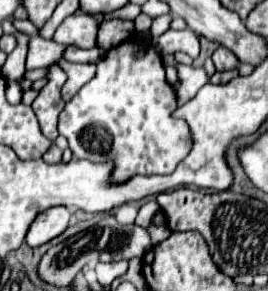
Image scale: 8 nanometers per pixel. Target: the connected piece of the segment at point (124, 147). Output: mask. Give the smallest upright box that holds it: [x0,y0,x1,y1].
[58,39,192,185]

